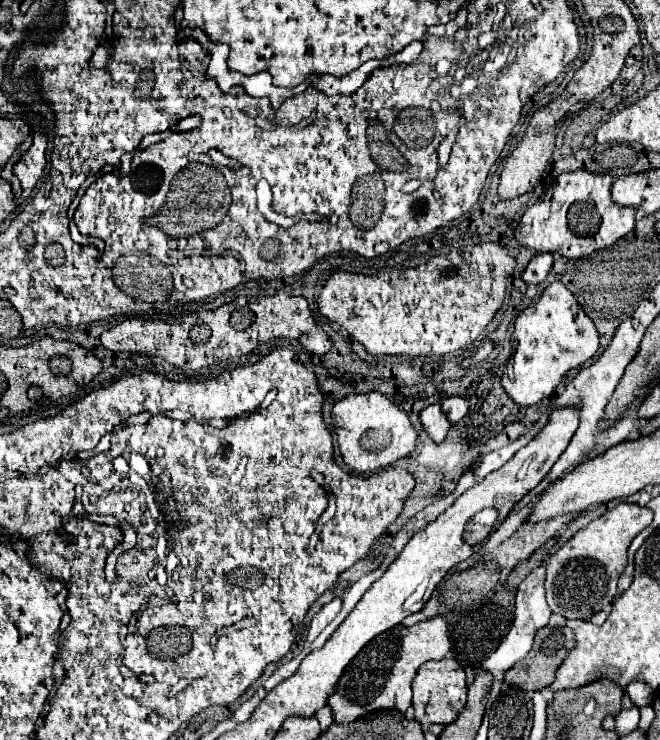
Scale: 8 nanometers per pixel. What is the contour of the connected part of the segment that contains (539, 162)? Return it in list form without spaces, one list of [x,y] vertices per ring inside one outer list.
[[[553,102],[545,108],[541,108],[539,112],[535,112],[521,144],[517,144],[517,148],[507,158],[505,168],[501,172],[501,182],[499,182],[499,196],[503,200],[513,200],[513,198],[519,198],[519,196],[527,194],[529,190],[533,190],[533,186],[539,182],[543,170],[547,168],[551,154],[543,154],[543,150],[555,150],[555,136],[557,136],[557,128],[553,128],[553,120],[557,120],[557,116],[553,116],[553,112],[557,112],[557,104],[553,104]]]

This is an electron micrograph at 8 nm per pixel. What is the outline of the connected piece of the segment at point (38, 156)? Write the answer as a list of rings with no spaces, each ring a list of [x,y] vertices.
[[[42,132],[33,134],[31,148],[21,154],[21,160],[13,166],[13,174],[21,180],[23,189],[23,200],[29,198],[33,188],[37,185],[43,170],[45,170],[45,151],[47,148],[47,137]]]

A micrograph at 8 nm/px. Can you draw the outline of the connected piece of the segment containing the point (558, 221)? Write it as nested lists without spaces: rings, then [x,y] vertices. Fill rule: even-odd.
[[[587,170],[557,176],[551,187],[523,214],[515,230],[517,242],[537,252],[557,252],[573,260],[613,246],[635,228],[635,208],[617,206],[611,200],[611,184],[611,174],[593,174]]]

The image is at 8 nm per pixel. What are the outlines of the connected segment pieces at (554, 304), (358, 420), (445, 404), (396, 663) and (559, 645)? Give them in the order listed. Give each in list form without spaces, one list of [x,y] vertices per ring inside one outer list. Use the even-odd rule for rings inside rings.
[[[557,280],[545,288],[539,302],[527,306],[519,314],[515,320],[513,340],[513,368],[503,376],[501,384],[519,406],[533,406],[547,398],[571,368],[577,368],[593,358],[599,348],[599,332],[593,320],[589,320],[589,316],[581,310],[565,284]]]
[[[379,392],[349,394],[333,406],[333,426],[345,464],[355,472],[371,472],[385,468],[415,450],[417,430],[407,412],[395,406]]]
[[[451,396],[441,402],[441,408],[443,408],[445,416],[449,418],[449,422],[457,424],[469,412],[469,402],[465,396]]]
[[[443,616],[423,620],[411,628],[395,626],[377,638],[373,638],[345,668],[337,682],[337,692],[329,696],[327,706],[333,712],[333,722],[353,722],[359,716],[373,714],[377,710],[407,712],[411,706],[411,680],[421,664],[429,660],[441,660],[449,654],[451,640],[447,636],[447,622]]]
[[[551,626],[541,628],[535,636],[531,652],[505,672],[505,682],[509,682],[511,686],[517,686],[521,690],[547,688],[555,680],[555,672],[561,666],[561,660],[565,660],[565,652],[569,652],[569,648],[573,648],[573,630],[571,628],[567,628],[567,626],[565,628],[551,628]]]

